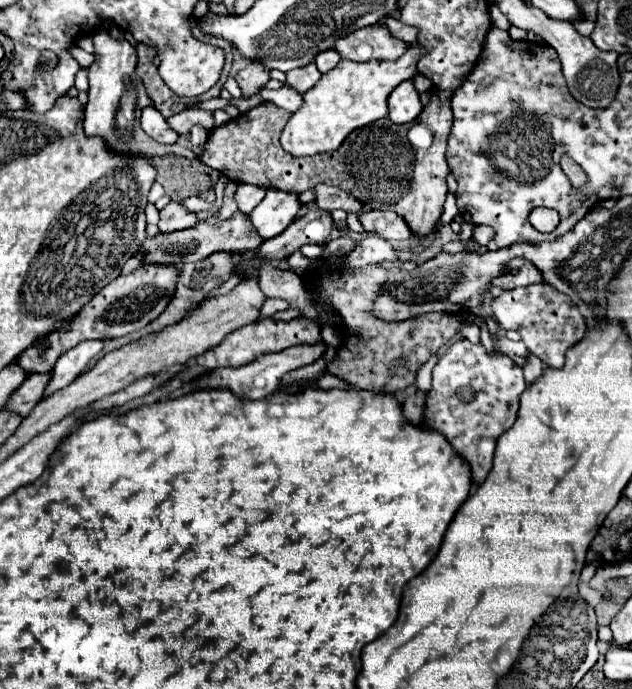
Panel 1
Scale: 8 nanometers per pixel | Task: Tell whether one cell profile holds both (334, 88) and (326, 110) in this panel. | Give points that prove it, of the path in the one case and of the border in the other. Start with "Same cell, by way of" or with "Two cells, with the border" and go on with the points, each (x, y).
Same cell, by way of (325, 99)

